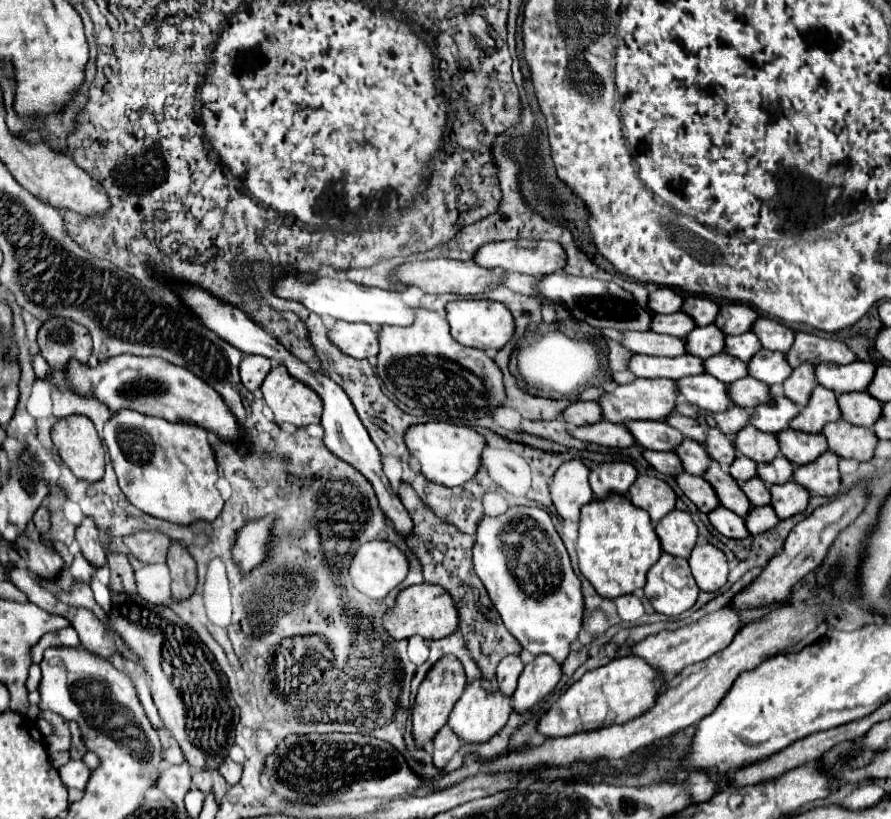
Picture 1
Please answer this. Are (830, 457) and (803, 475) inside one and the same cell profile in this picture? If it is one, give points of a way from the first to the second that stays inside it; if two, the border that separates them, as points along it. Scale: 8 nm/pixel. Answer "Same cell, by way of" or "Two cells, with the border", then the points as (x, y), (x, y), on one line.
Same cell, by way of (819, 469)

